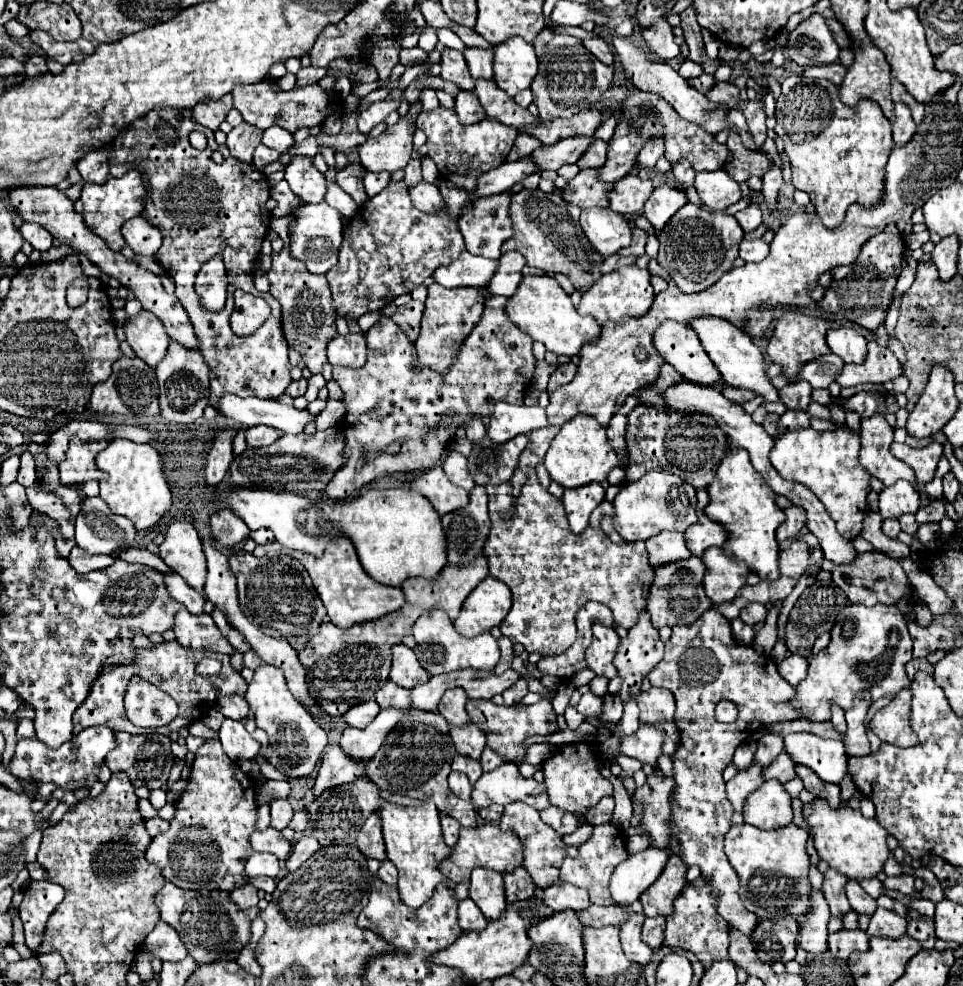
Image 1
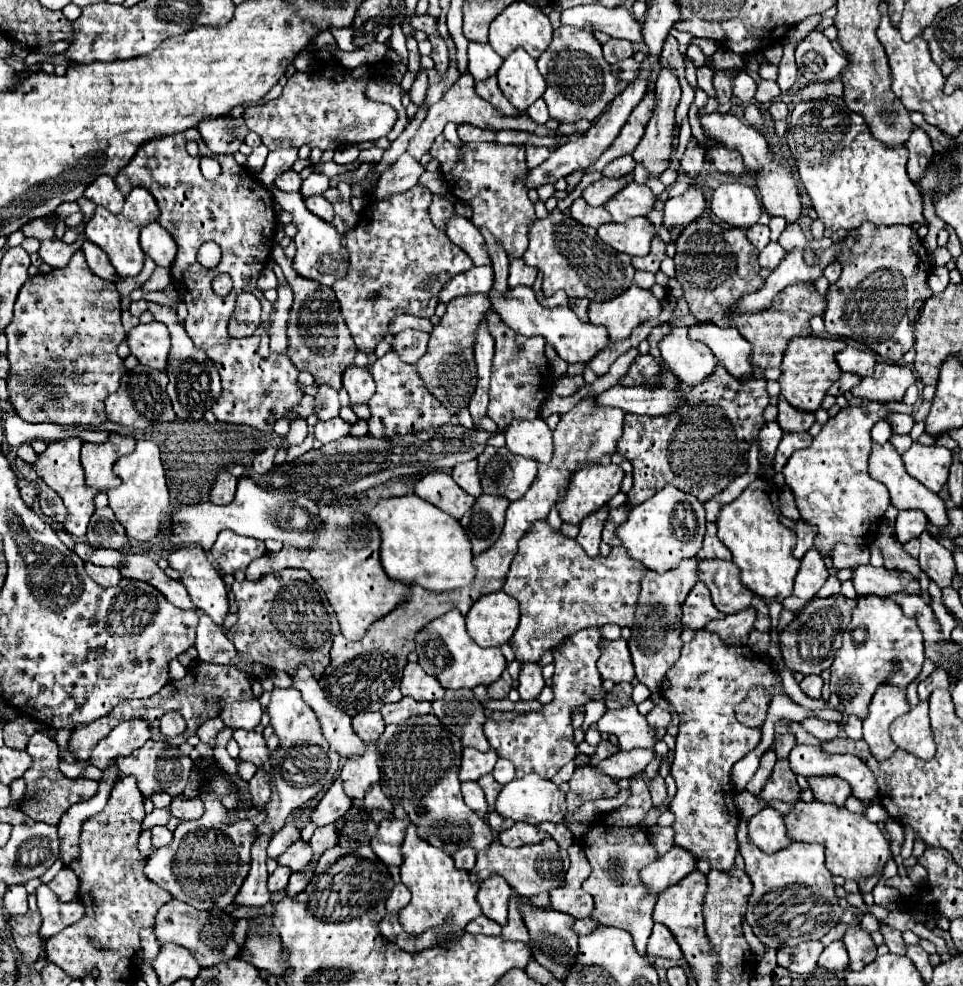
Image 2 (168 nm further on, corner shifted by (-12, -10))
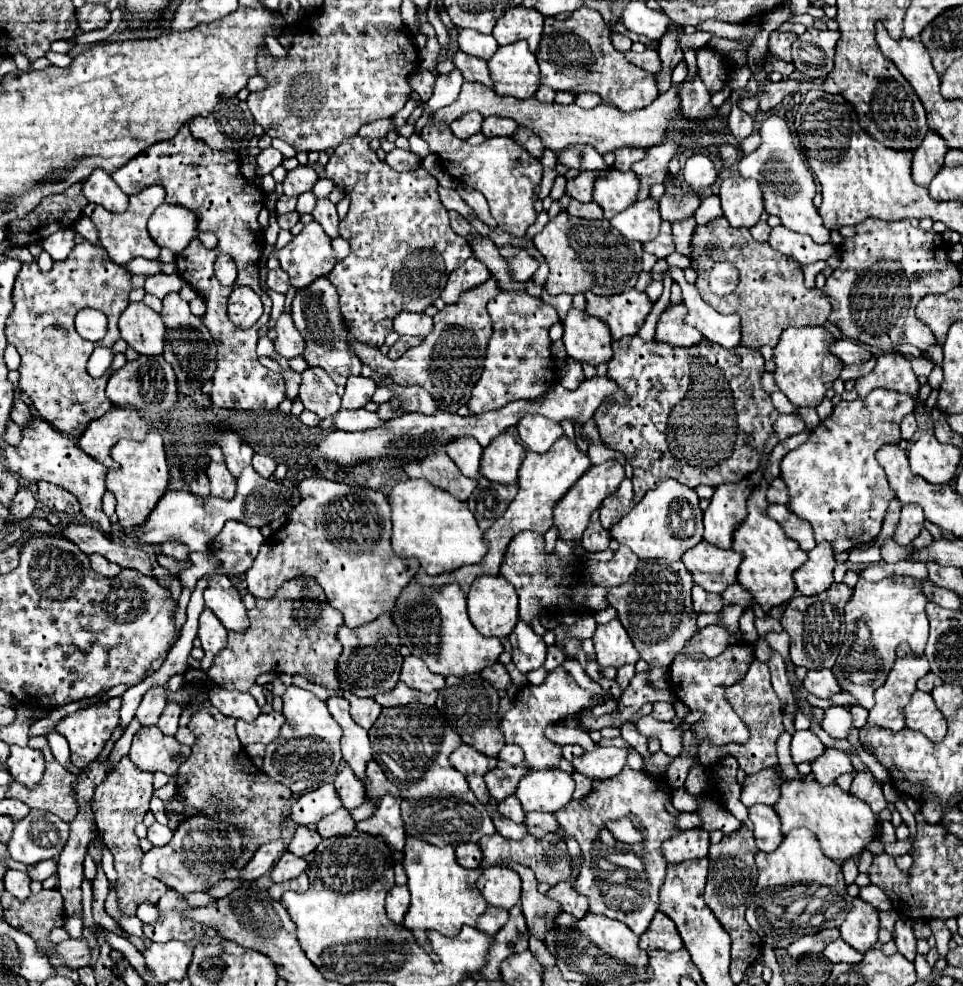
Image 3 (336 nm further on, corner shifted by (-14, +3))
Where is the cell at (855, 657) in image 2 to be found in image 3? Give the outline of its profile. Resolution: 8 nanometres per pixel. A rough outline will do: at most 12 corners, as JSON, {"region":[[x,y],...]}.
{"region":[[909,576],[859,578],[831,668],[841,690],[873,692],[907,642],[923,656],[927,596]]}

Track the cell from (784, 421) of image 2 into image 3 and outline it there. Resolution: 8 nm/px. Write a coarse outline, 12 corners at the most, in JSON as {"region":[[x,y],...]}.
{"region":[[797,412],[779,414],[775,432],[779,440],[805,430]]}

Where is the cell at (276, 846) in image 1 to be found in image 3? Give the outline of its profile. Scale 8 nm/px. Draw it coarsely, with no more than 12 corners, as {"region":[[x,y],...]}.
{"region":[[299,826],[287,850],[295,856],[311,854],[321,836]]}

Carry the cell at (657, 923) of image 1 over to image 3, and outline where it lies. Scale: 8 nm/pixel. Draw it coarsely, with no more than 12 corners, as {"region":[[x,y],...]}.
{"region":[[657,912],[641,936],[645,950],[683,948],[675,924]]}

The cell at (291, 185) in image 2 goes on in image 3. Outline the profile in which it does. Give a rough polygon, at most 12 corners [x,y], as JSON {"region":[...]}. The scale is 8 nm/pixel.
{"region":[[311,164],[287,172],[283,190],[299,196],[313,188],[317,172]]}

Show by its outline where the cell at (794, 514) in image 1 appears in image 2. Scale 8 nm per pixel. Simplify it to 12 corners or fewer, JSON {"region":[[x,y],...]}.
{"region":[[781,517],[781,523],[795,531],[797,559],[813,547],[817,527]]}

